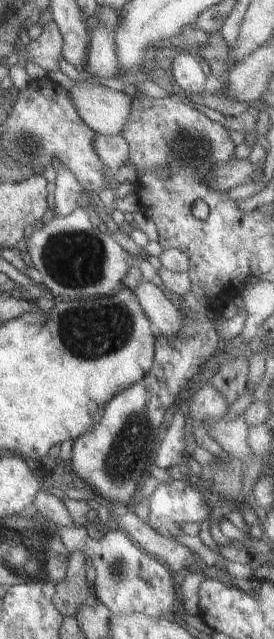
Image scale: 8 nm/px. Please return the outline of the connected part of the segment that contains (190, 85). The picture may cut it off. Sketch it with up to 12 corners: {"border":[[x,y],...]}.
{"border":[[178,52],[172,78],[186,93],[202,93],[206,76],[199,59]]}

